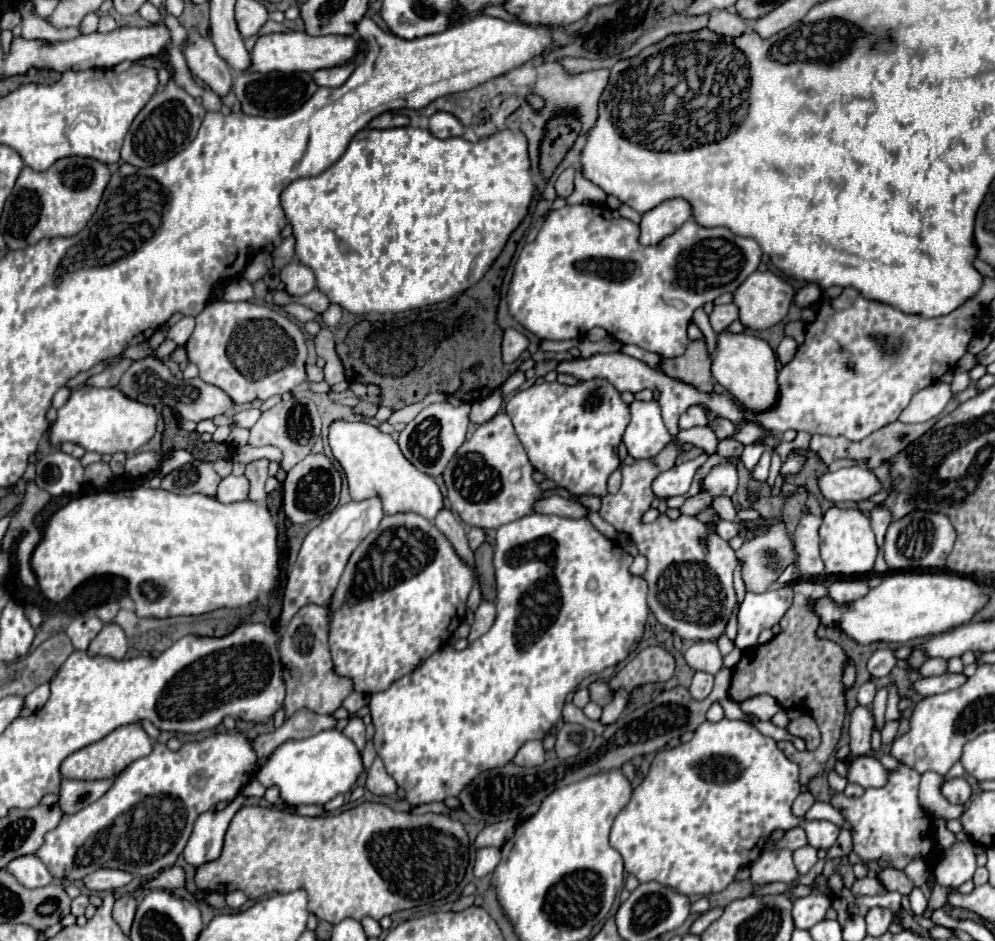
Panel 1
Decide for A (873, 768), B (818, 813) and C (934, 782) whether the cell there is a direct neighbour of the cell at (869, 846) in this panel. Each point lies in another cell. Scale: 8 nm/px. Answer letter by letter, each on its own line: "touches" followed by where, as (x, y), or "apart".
A: touches (882, 785)
B: touches (841, 815)
C: touches (918, 799)

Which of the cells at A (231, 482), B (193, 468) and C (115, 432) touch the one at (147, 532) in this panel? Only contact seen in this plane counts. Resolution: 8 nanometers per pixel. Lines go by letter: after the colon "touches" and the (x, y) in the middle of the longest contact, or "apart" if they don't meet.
A: touches (230, 503)
B: touches (187, 494)
C: apart

